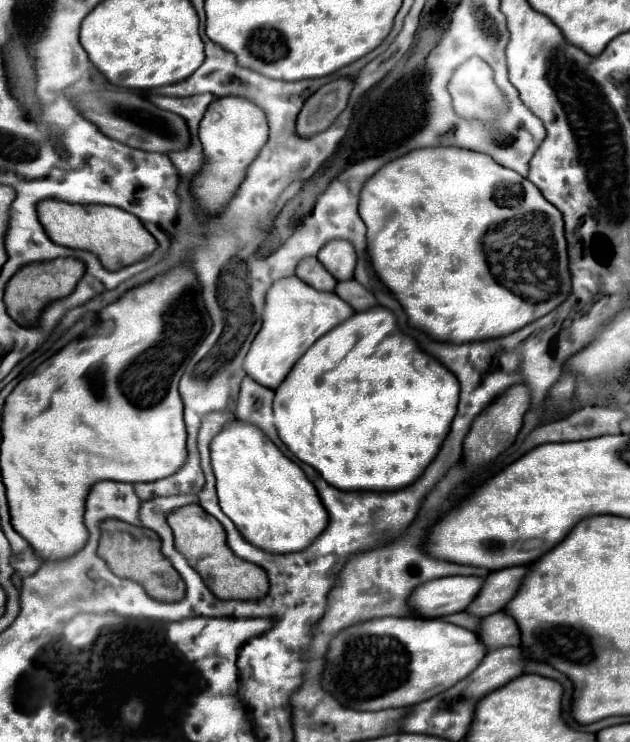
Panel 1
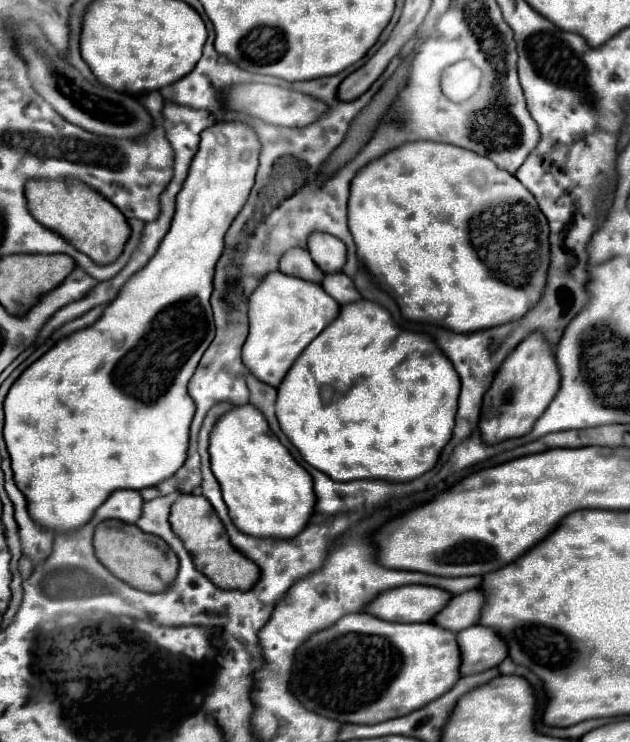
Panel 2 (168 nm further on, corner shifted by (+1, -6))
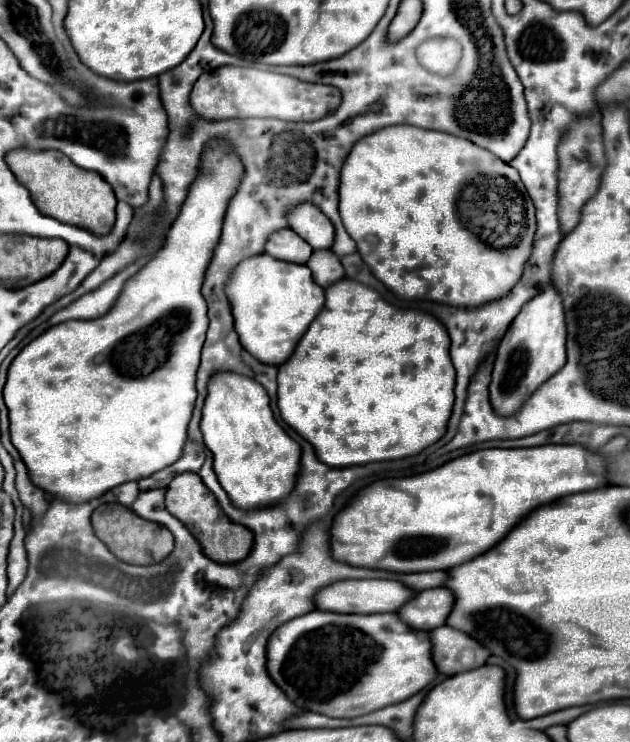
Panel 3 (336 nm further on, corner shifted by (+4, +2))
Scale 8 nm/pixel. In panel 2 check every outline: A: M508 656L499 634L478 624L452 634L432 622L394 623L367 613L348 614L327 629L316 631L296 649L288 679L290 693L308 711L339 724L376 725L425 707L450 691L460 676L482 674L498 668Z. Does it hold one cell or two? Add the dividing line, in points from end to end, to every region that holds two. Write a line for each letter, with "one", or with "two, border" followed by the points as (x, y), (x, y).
A: two, border (456, 634), (455, 645), (459, 652), (458, 670), (460, 675)

